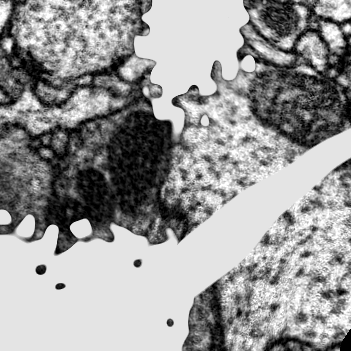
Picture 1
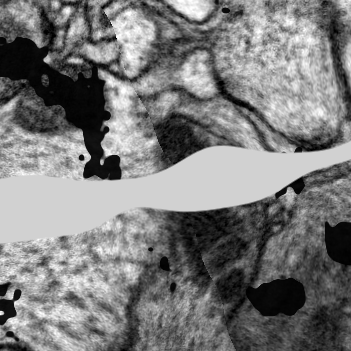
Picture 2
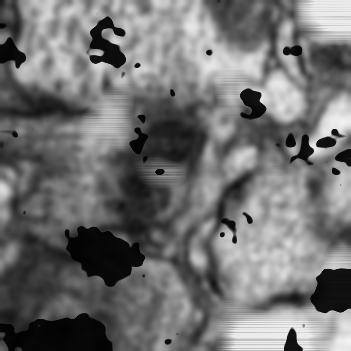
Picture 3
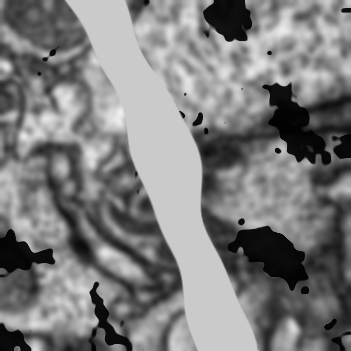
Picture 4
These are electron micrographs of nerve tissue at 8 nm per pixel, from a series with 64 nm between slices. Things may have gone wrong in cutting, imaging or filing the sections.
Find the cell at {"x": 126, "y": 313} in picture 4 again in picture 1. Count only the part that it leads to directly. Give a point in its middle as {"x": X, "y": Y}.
{"x": 48, "y": 94}

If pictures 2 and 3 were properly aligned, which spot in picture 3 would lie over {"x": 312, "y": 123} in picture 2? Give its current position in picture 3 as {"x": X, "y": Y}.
{"x": 234, "y": 271}

